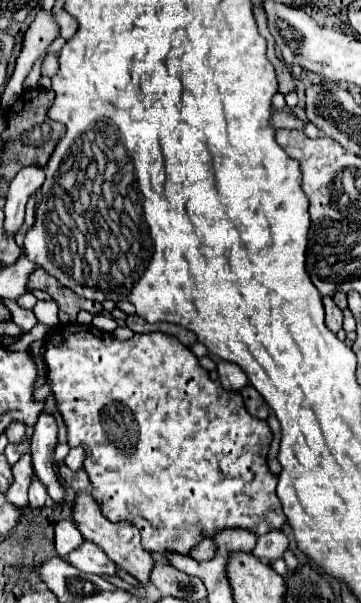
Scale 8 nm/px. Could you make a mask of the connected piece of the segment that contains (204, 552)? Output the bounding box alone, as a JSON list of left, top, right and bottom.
[189,538,215,562]

